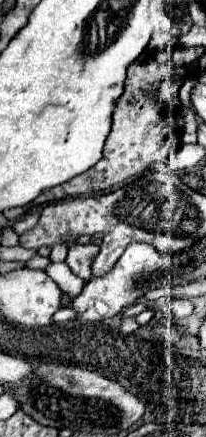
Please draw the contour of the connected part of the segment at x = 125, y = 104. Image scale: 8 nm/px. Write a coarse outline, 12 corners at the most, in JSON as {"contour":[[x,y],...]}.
{"contour":[[171,50],[131,64],[97,166],[37,202],[109,190],[181,142],[153,98],[185,72]]}

